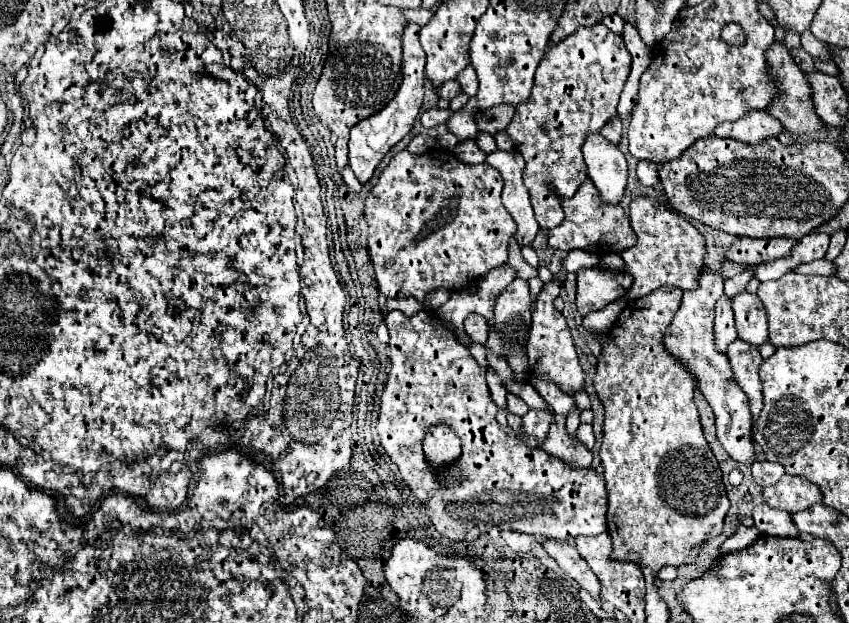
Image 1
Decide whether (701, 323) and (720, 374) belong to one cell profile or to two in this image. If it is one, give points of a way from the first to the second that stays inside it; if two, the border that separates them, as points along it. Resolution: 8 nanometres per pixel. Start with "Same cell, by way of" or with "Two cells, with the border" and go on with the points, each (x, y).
Same cell, by way of (705, 367)

